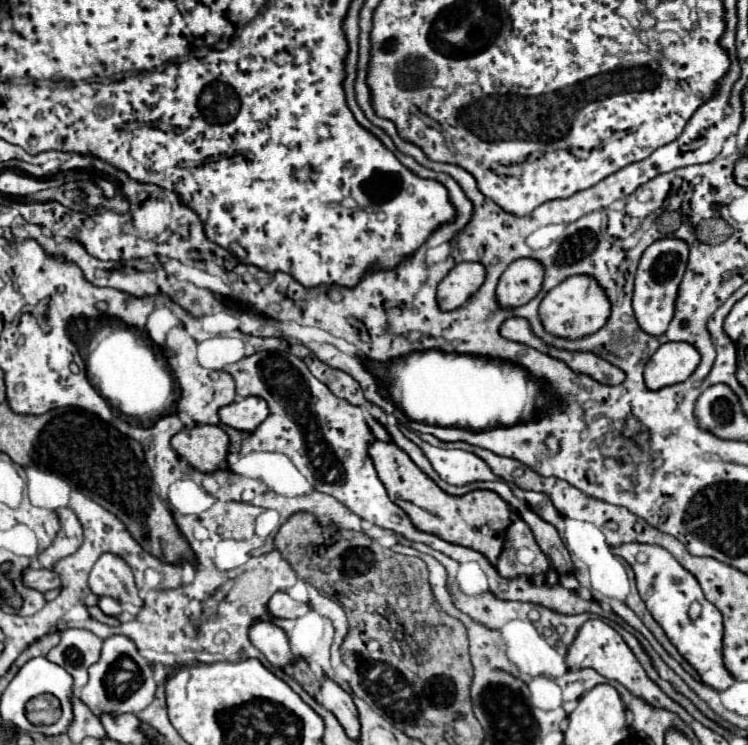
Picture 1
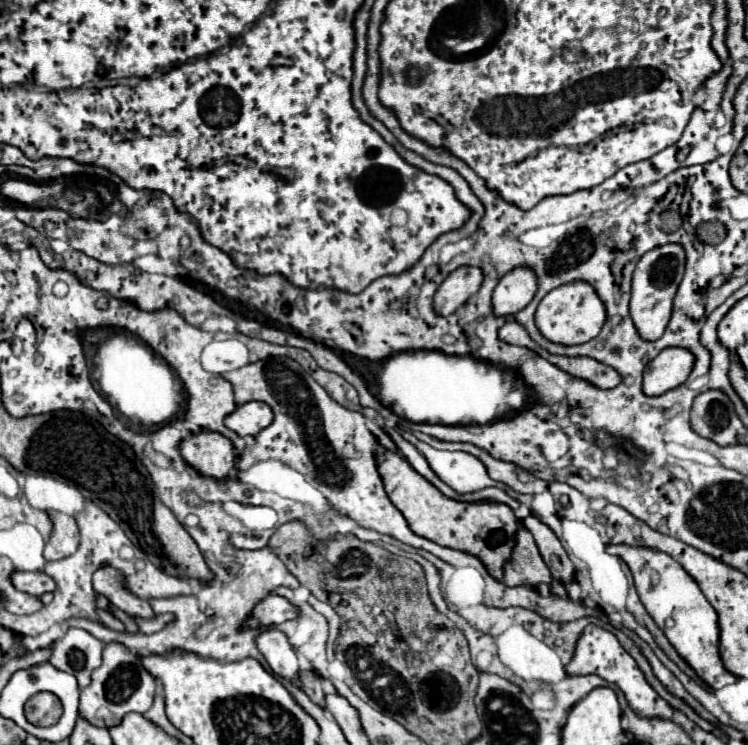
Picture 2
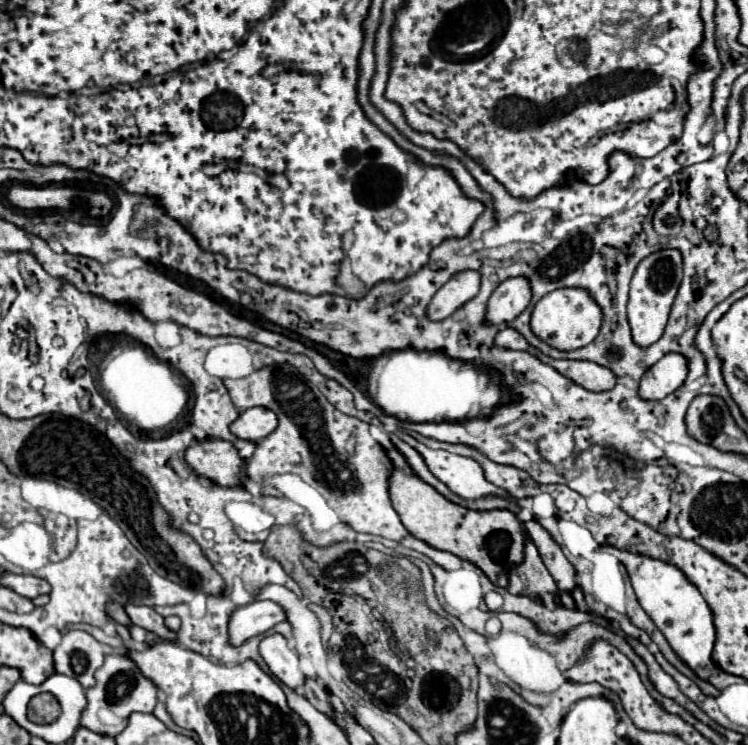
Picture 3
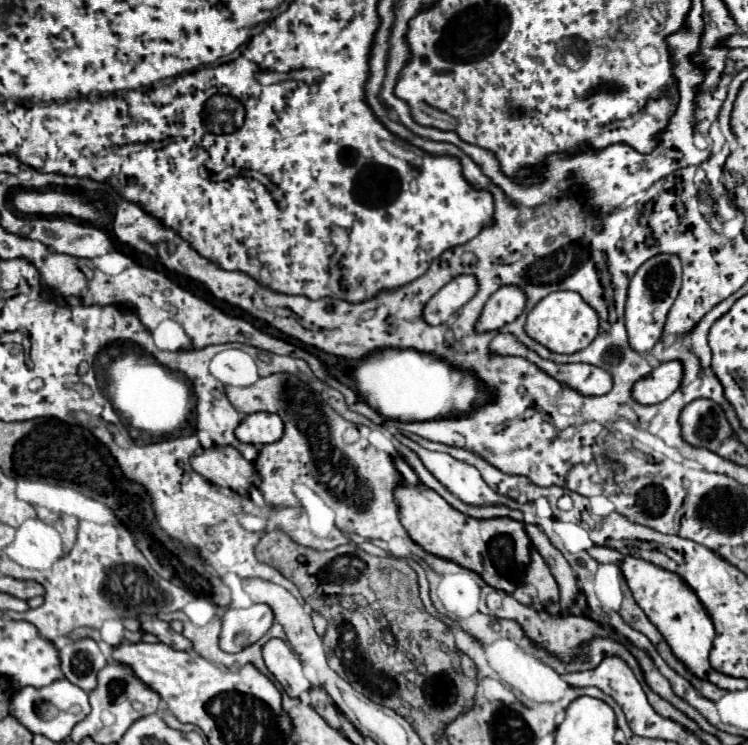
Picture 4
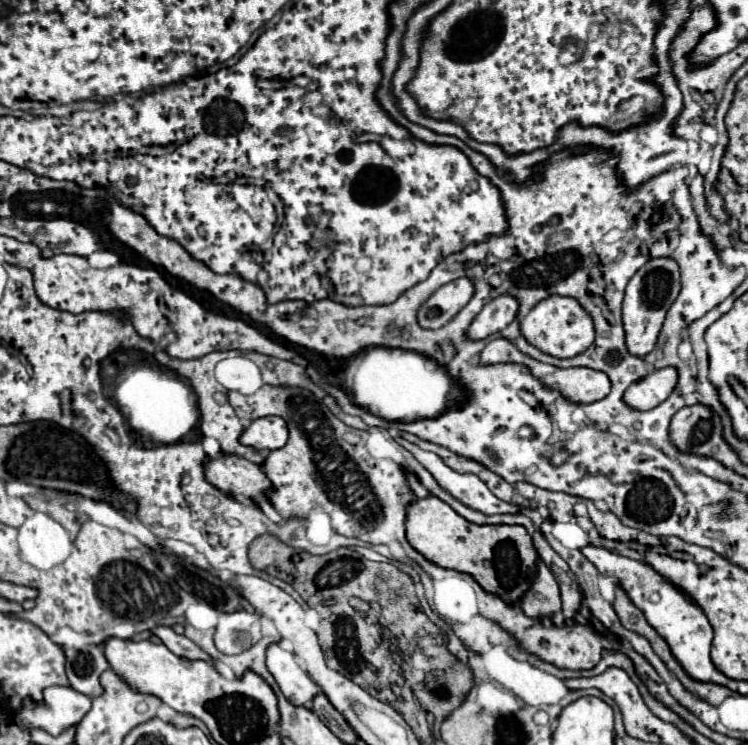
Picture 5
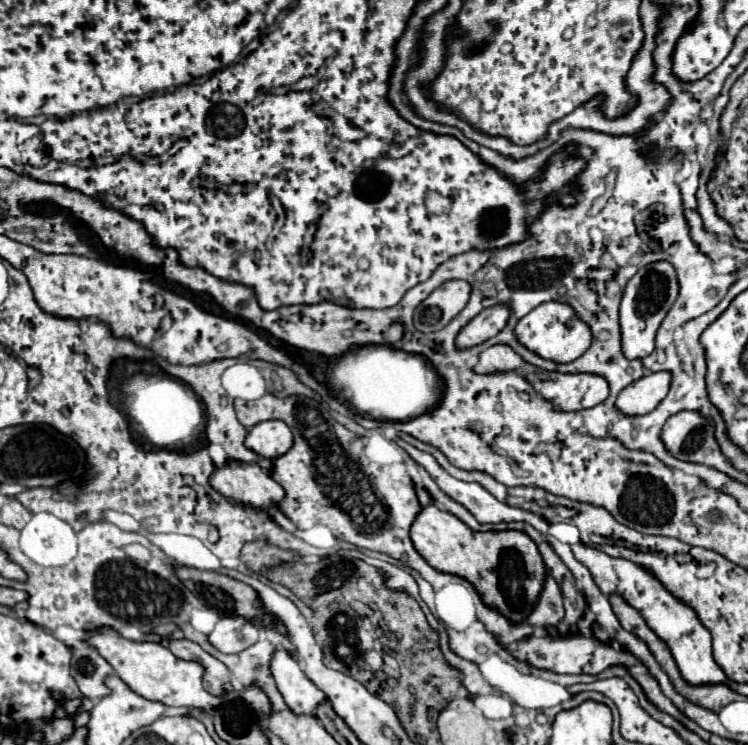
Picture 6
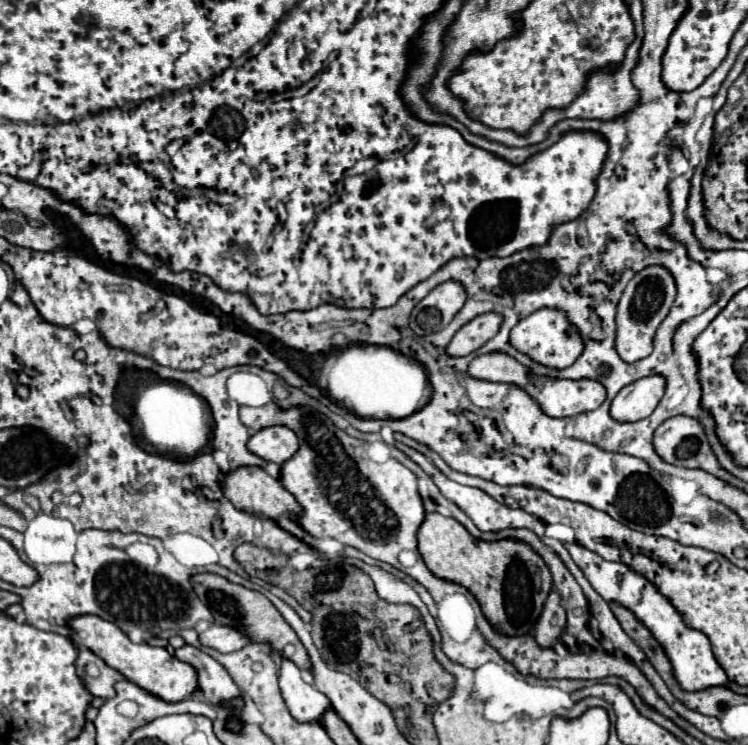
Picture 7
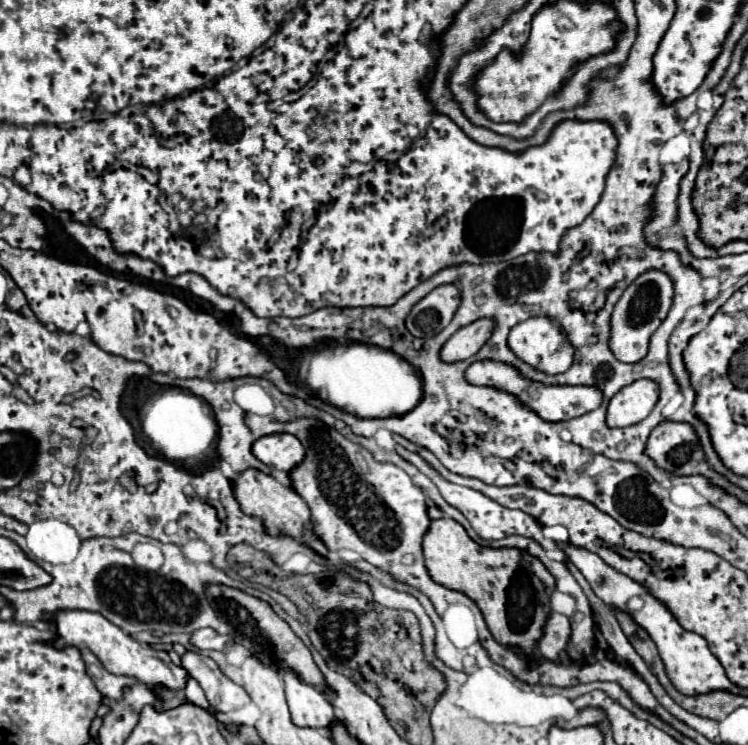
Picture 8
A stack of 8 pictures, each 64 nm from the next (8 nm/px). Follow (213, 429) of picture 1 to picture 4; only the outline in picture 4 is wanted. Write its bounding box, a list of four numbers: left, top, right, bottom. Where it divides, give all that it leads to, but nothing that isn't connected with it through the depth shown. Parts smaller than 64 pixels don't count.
[190,446,256,492]

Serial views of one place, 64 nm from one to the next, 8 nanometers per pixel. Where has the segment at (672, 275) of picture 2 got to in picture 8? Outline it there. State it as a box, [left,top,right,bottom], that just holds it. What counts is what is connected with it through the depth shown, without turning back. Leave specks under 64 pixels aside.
[610,270,674,362]

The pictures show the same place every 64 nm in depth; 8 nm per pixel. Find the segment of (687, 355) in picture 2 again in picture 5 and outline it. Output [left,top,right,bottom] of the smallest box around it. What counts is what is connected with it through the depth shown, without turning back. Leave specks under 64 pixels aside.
[624,366,678,410]

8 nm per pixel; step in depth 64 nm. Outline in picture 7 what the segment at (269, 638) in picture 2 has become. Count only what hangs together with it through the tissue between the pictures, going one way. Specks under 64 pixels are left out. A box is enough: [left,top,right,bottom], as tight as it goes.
[278,658,330,722]

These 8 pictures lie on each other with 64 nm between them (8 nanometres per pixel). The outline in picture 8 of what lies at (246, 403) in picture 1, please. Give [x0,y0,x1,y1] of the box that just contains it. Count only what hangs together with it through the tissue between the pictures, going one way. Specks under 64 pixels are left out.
[252,434,304,472]

